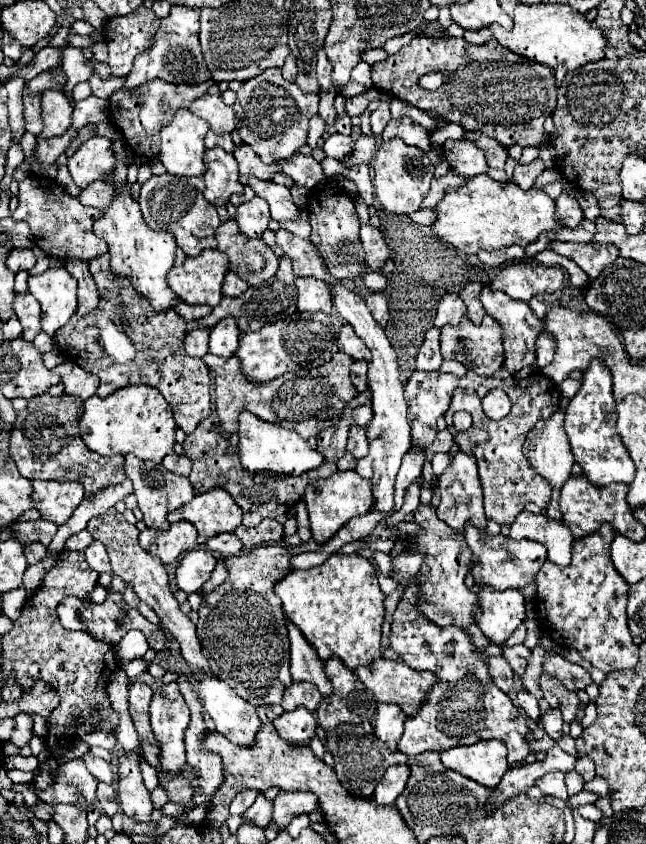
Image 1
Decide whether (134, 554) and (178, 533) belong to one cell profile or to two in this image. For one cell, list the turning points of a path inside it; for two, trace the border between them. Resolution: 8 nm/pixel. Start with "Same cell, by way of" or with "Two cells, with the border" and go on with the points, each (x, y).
Two cells, with the border (140, 532), (138, 537), (139, 544), (147, 552), (149, 552), (149, 554), (156, 555), (158, 559), (161, 559), (161, 562), (163, 562), (164, 565)

